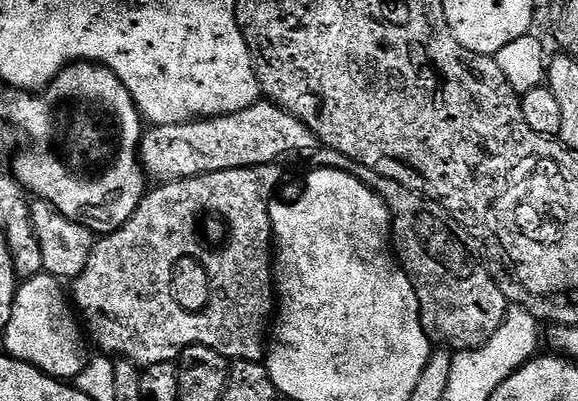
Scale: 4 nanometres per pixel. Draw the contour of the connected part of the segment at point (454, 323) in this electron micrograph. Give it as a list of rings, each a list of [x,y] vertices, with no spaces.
[[[318,148],[315,156],[324,168],[338,169],[359,178],[385,200],[391,218],[391,248],[415,287],[426,335],[457,351],[477,349],[487,343],[503,323],[507,302],[495,277],[493,281],[492,275],[469,254],[461,238],[462,222],[439,202],[371,171],[371,167],[355,163],[355,159],[334,149]]]

